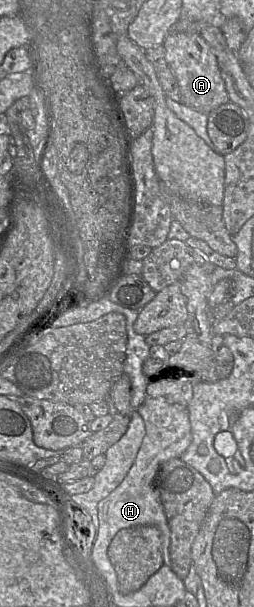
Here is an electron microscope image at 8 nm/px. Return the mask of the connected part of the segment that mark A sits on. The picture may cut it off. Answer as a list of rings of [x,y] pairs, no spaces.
[[[170,32],[163,43],[166,62],[178,81],[181,102],[188,107],[209,114],[222,104],[230,102],[217,58],[199,33]]]

